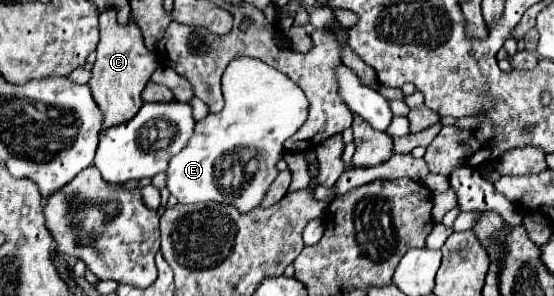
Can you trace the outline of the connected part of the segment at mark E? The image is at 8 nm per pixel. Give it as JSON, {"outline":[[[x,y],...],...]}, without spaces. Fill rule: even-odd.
{"outline":[[[255,58],[233,60],[223,74],[223,96],[225,108],[217,114],[209,114],[205,120],[195,124],[195,134],[187,146],[171,158],[167,168],[167,188],[181,204],[195,202],[223,202],[231,204],[241,214],[255,210],[265,198],[271,182],[277,178],[277,162],[283,158],[283,142],[297,132],[307,118],[307,98],[303,90],[293,84],[283,72],[267,66]],[[253,146],[259,158],[259,170],[251,184],[239,194],[223,194],[217,186],[215,164],[235,148]]]}

